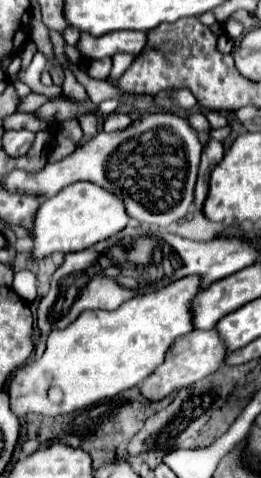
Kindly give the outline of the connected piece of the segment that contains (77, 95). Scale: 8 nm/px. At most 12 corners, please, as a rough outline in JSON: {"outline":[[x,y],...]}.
{"outline":[[64,67],[64,97],[86,101],[86,89]]}

